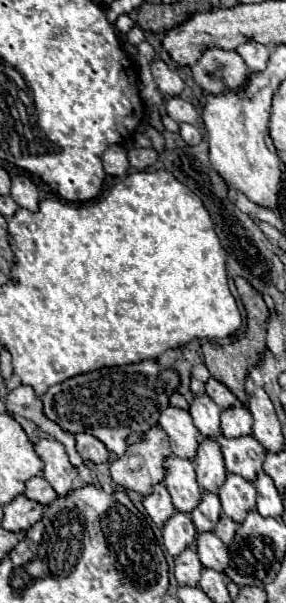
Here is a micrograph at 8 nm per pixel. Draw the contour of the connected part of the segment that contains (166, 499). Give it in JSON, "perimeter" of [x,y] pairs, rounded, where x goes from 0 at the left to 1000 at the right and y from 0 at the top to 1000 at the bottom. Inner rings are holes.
{"perimeter":[[[570,801],[535,804],[535,818],[500,824],[500,841],[507,841],[507,847],[528,854],[528,861],[556,874],[570,874],[570,867],[612,851],[598,824],[591,824],[591,818],[584,818],[584,811],[577,811]]]}

